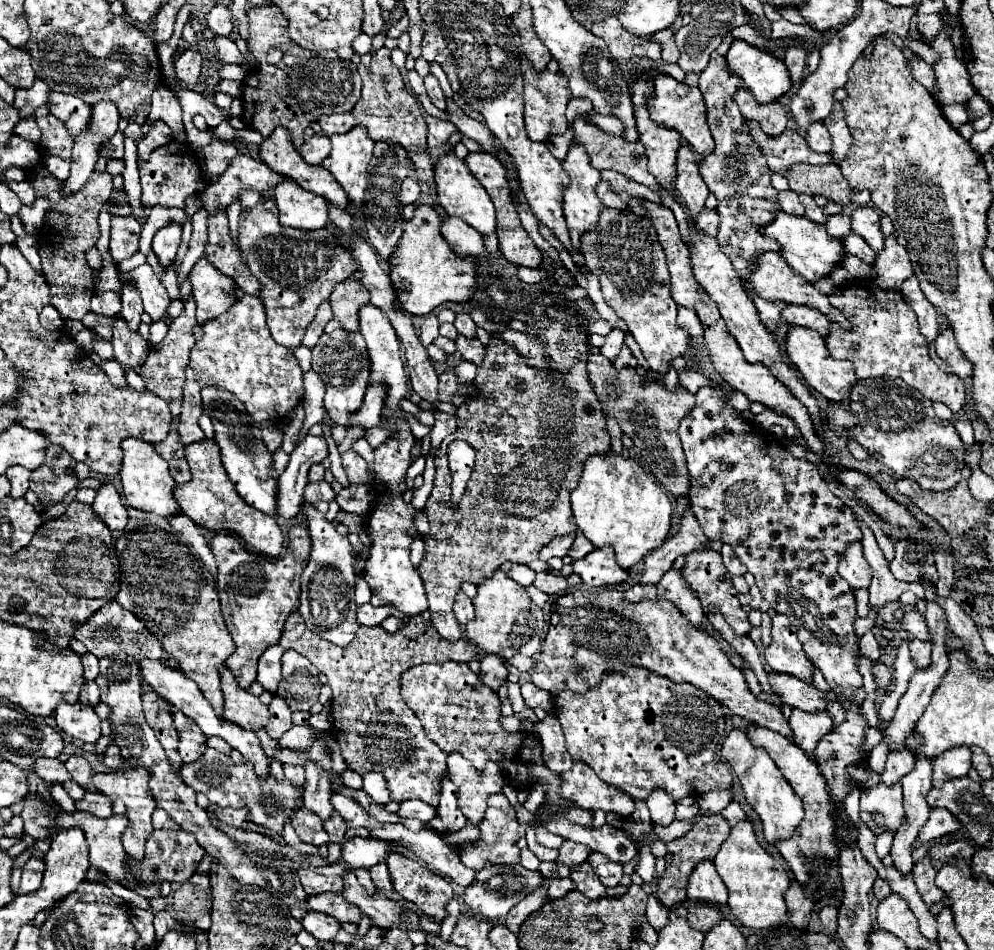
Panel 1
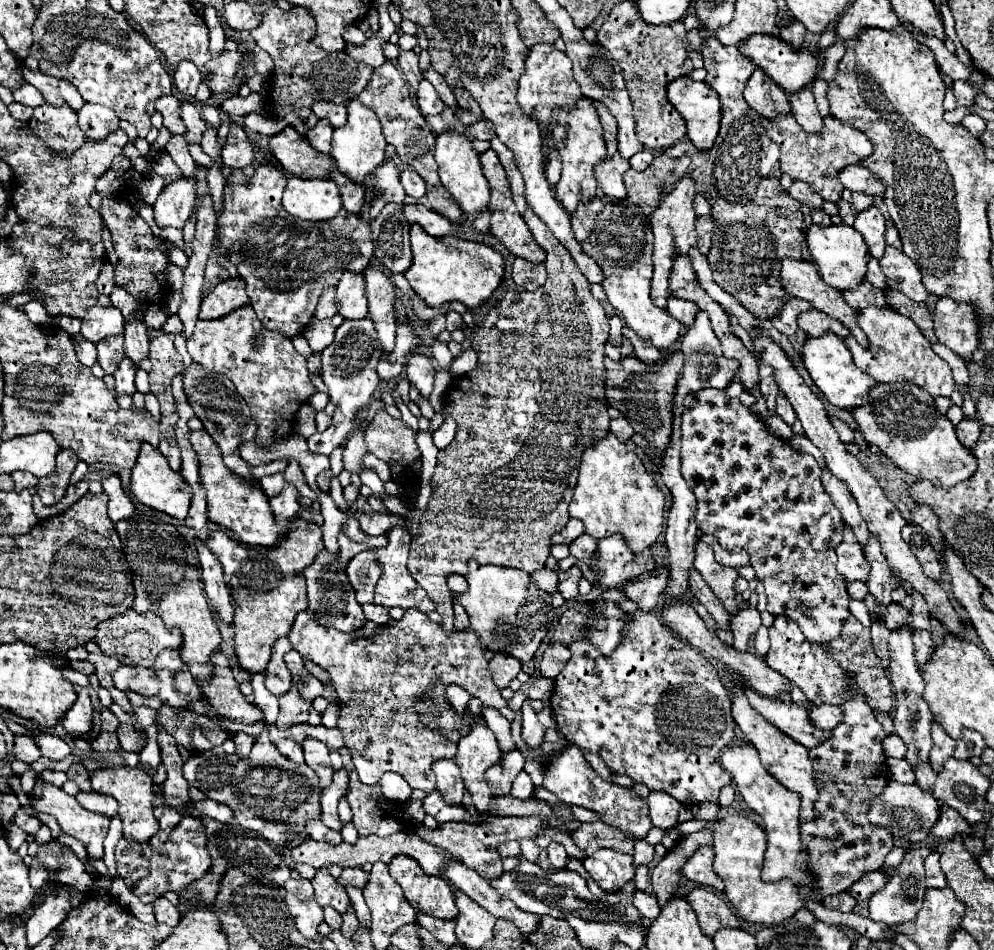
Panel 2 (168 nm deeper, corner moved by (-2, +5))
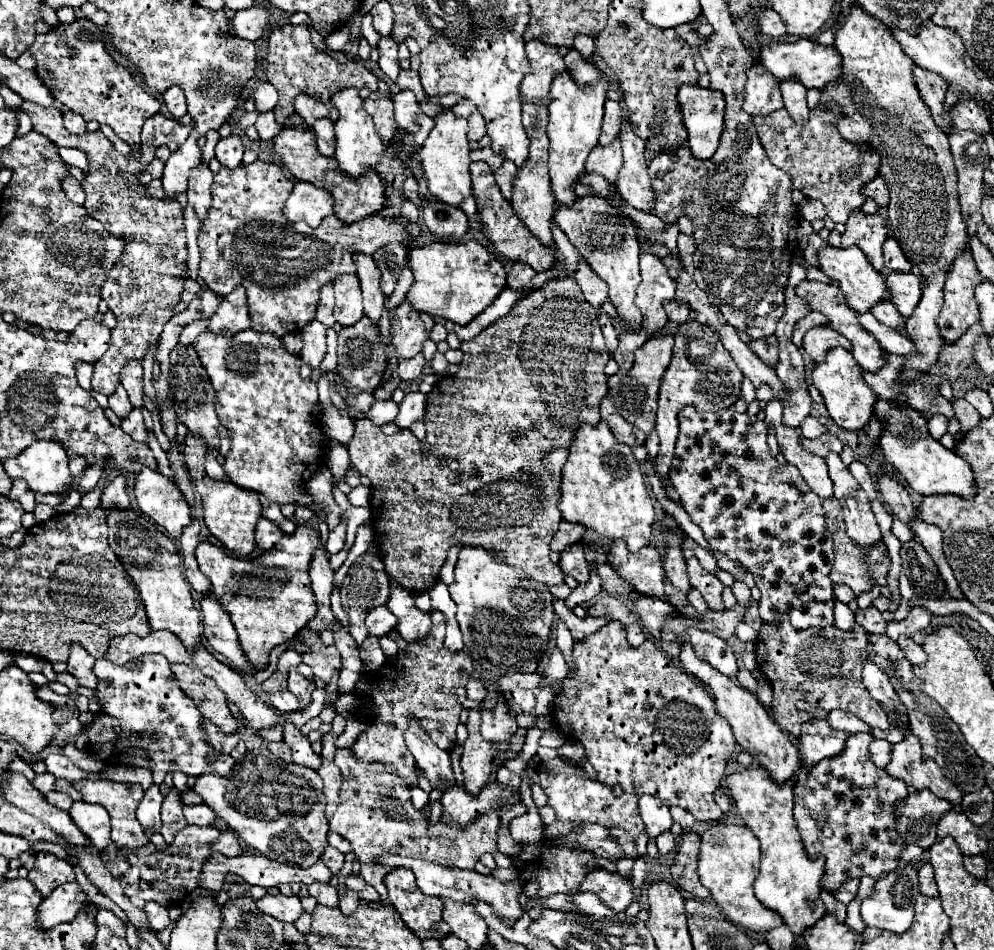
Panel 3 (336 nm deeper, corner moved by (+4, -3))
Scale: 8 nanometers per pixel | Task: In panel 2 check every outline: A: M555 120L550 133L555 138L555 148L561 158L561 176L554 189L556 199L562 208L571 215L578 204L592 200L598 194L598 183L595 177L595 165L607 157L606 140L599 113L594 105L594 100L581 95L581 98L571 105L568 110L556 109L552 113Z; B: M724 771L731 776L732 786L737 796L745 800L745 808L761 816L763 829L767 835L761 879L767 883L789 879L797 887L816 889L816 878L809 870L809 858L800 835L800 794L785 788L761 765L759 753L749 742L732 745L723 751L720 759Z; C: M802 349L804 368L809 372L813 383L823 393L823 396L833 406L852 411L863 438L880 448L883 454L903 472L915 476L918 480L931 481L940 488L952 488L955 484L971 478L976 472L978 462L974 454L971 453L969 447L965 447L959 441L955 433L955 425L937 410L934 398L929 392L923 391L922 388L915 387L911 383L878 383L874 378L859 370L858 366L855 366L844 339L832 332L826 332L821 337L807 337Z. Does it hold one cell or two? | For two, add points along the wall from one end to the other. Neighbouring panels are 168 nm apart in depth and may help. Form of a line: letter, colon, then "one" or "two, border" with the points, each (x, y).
A: one
B: one
C: two, border (878, 383), (869, 392), (867, 403), (856, 407), (852, 411)

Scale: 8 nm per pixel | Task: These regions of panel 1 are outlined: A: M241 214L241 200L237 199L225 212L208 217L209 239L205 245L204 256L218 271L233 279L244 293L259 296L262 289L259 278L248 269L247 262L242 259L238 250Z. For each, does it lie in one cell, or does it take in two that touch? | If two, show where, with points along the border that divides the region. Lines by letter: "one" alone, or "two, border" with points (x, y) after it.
A: two, border (225, 212), (229, 229), (228, 234), (231, 241), (237, 246)

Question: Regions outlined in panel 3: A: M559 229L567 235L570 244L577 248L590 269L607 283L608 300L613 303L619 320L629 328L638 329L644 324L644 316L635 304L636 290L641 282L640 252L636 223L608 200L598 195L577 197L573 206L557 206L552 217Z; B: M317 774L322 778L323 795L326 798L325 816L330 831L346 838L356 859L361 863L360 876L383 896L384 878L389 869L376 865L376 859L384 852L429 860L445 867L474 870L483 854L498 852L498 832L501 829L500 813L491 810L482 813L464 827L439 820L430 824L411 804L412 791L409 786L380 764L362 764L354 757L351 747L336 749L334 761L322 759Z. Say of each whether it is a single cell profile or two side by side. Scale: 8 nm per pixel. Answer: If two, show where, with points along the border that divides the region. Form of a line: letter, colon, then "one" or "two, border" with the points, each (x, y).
A: one
B: two, border (334, 761), (341, 775), (341, 783), (337, 807), (330, 819)

